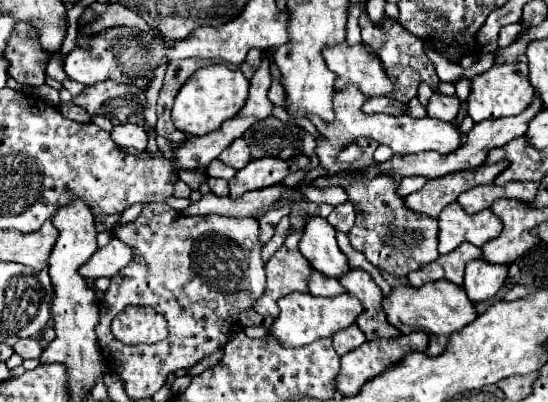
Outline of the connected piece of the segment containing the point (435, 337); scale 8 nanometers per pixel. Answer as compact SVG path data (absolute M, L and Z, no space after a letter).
M436 280L420 288L414 288L410 284L396 284L392 292L382 298L382 308L386 312L388 322L396 326L402 334L410 334L414 330L430 334L432 337L426 350L426 354L430 356L438 356L438 352L446 348L450 332L462 330L466 324L470 324L476 318L474 304L470 304L466 292L462 292L460 286L454 286L448 280Z

